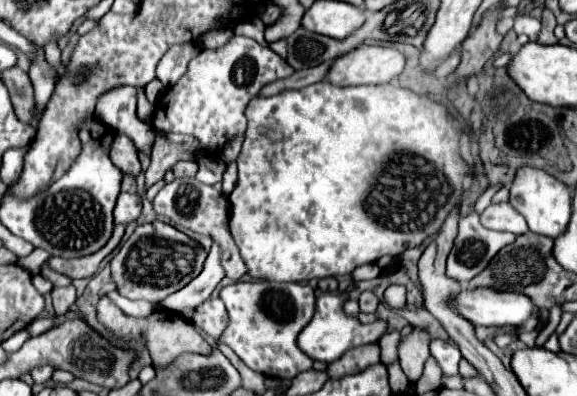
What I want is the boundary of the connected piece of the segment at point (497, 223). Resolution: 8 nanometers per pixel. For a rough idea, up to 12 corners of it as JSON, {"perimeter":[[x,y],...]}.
{"perimeter":[[509,201],[481,213],[487,229],[525,233],[527,221]]}

